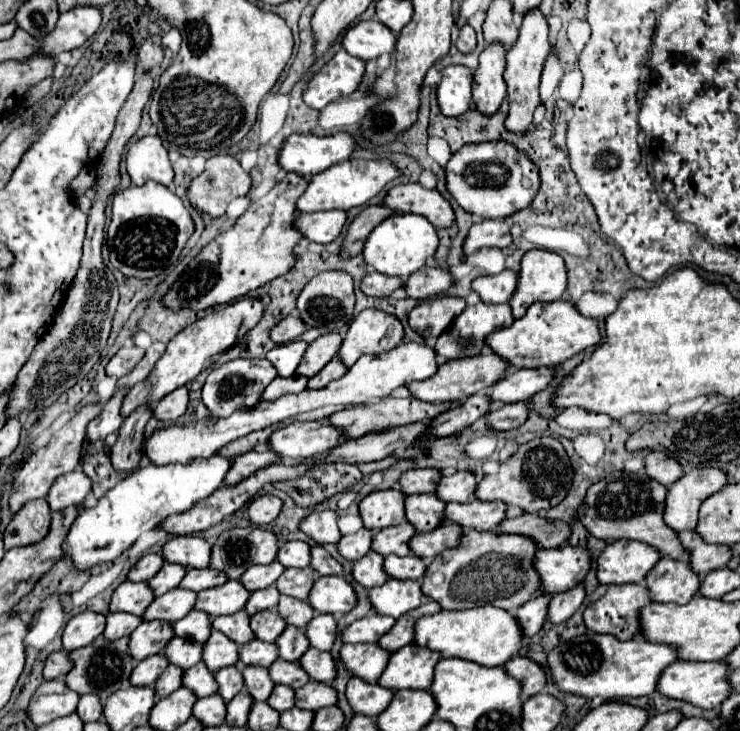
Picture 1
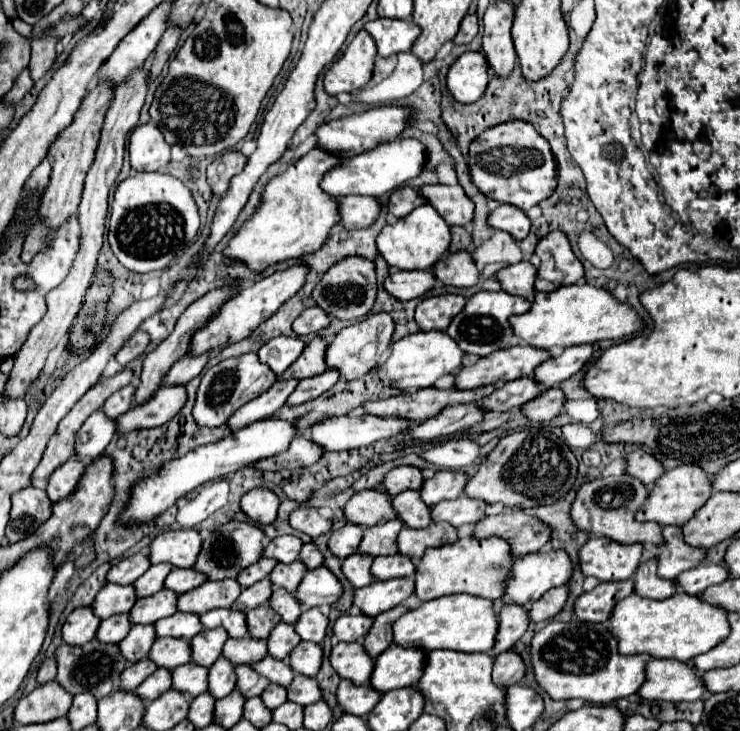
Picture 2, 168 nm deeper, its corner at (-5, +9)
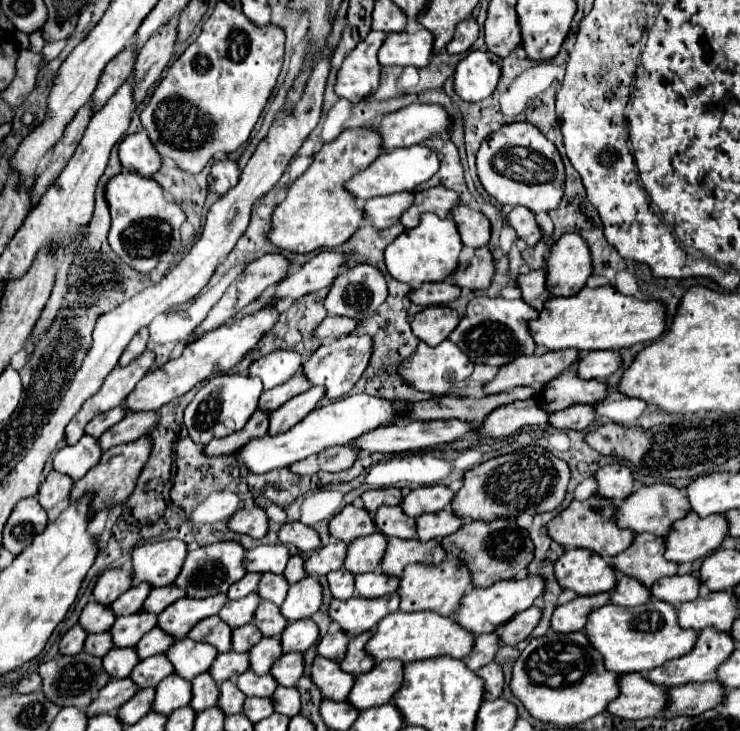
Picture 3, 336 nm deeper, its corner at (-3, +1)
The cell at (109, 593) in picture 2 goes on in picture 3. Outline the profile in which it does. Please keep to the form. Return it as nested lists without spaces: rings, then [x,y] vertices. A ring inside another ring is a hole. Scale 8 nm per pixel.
[[[90,601],[82,609],[82,615],[80,615],[80,623],[82,623],[82,627],[86,627],[88,633],[110,631],[114,621],[116,621],[116,615],[110,609],[110,605],[100,605],[96,601]]]

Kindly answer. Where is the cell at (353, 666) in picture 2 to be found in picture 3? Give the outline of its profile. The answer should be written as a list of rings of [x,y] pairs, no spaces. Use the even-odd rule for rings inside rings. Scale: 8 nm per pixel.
[[[316,657],[312,665],[312,681],[322,689],[326,699],[346,701],[356,677],[340,669],[338,661],[330,661],[326,657]]]

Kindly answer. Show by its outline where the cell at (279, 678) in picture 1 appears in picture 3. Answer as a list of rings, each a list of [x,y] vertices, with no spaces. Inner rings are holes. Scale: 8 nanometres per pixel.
[[[250,669],[238,677],[238,687],[248,697],[272,697],[276,687],[278,687],[278,681],[270,673],[268,675],[256,675]]]

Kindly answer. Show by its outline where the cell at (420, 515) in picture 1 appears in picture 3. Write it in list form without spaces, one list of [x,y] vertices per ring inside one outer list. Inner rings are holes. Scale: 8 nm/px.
[[[382,507],[376,511],[376,527],[386,537],[414,539],[416,537],[416,519],[408,517],[402,507]]]

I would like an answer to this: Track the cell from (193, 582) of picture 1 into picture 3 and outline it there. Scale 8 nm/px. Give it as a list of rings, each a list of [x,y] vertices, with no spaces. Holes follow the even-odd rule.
[[[166,585],[166,587],[154,587],[148,595],[148,601],[144,603],[144,609],[150,613],[162,613],[170,603],[186,597],[186,591],[178,585]]]

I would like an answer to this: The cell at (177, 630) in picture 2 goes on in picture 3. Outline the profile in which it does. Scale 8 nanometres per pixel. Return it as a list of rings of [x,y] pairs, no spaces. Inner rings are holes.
[[[154,627],[152,631],[148,631],[142,641],[138,641],[136,649],[138,649],[138,655],[140,659],[146,659],[150,655],[156,655],[156,653],[166,653],[170,649],[170,645],[174,645],[176,639],[170,637],[170,633],[162,631],[160,627]]]

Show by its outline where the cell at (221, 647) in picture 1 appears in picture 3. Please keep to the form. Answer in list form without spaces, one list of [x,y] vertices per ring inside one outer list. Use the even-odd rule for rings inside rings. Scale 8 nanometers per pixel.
[[[190,637],[176,641],[166,653],[166,657],[172,661],[176,673],[180,677],[186,677],[188,681],[192,681],[196,675],[208,671],[214,663],[216,655],[218,655],[218,651],[214,649],[214,645],[190,641]]]

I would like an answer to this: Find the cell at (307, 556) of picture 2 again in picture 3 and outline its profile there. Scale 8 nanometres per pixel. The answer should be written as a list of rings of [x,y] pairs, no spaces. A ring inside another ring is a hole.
[[[294,555],[294,557],[290,557],[290,561],[288,561],[288,567],[286,567],[286,571],[284,571],[284,577],[288,579],[288,583],[296,583],[296,581],[300,581],[300,579],[304,579],[304,577],[306,577],[304,559],[302,559],[300,555]]]

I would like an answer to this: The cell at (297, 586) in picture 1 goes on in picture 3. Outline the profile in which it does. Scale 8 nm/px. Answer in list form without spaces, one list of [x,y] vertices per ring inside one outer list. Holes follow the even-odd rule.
[[[264,573],[262,577],[262,585],[258,585],[258,595],[262,599],[268,599],[276,605],[282,605],[286,599],[290,583],[286,581],[284,575],[276,575],[276,573]]]

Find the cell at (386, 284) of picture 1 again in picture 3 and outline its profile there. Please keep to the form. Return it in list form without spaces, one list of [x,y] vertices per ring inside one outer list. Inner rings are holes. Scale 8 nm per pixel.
[[[438,281],[438,283],[424,283],[410,291],[408,299],[416,305],[448,305],[450,301],[460,297],[460,287],[452,281]]]

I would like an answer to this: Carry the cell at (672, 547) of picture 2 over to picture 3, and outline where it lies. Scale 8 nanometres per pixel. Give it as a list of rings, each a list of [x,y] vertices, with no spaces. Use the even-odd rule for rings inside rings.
[[[642,533],[634,539],[630,549],[618,553],[618,557],[612,559],[612,565],[616,571],[636,577],[646,587],[652,587],[658,579],[678,573],[678,563],[664,559],[664,549],[666,543],[662,537]]]

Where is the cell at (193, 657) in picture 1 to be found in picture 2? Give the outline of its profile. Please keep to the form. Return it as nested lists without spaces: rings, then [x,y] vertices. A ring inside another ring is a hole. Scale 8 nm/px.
[[[160,637],[154,641],[148,659],[154,661],[158,667],[164,669],[174,669],[178,665],[184,665],[190,661],[190,645],[184,639],[170,639],[170,637]]]

